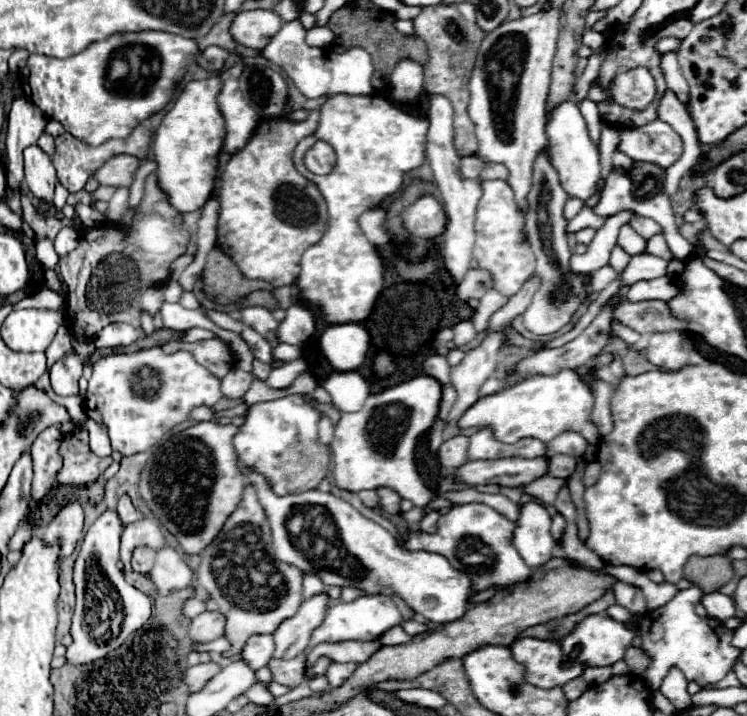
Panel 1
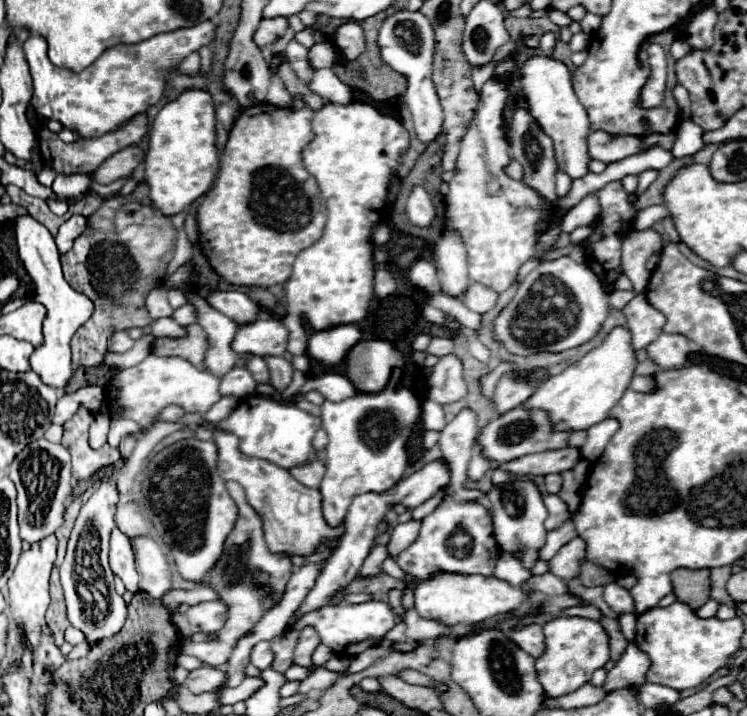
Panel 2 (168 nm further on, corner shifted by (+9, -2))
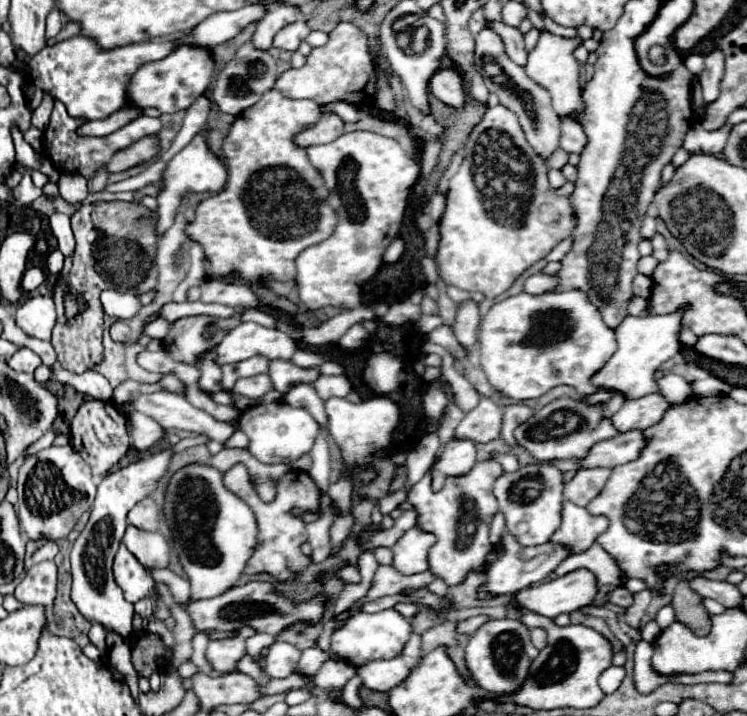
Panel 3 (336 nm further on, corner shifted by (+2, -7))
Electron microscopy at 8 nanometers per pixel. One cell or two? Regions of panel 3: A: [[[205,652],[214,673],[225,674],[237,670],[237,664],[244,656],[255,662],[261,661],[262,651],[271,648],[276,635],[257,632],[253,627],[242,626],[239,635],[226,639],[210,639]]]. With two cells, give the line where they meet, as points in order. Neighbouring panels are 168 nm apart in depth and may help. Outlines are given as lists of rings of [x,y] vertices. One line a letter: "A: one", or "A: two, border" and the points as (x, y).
A: two, border (258, 633), (252, 634), (245, 641), (246, 655)

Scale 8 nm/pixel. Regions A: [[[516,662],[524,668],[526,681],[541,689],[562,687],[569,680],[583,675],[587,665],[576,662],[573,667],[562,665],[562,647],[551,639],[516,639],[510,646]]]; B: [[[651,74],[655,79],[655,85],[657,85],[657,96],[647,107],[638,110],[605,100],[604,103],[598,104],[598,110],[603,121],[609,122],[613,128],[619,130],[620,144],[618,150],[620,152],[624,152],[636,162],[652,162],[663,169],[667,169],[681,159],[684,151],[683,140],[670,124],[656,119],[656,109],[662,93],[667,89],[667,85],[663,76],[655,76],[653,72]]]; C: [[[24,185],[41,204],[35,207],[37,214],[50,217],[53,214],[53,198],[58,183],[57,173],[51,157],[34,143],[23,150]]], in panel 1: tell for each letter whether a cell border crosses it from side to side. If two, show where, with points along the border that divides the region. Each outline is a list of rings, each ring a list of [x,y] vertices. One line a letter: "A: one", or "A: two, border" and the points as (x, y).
A: one
B: two, border (656, 119), (642, 125), (619, 130)
C: one

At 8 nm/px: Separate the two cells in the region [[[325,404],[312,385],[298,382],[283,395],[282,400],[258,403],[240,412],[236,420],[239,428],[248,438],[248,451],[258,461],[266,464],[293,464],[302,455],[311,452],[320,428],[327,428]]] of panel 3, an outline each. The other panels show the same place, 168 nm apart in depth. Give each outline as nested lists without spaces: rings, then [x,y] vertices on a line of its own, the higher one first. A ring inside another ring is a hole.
[[[298,382],[294,388],[283,395],[282,402],[291,405],[291,407],[309,411],[320,428],[327,428],[328,418],[326,416],[325,404],[319,398],[312,385]]]
[[[282,400],[249,407],[240,412],[235,423],[236,428],[248,438],[248,451],[266,464],[293,464],[299,457],[311,452],[320,431],[319,424],[309,411],[291,407]]]

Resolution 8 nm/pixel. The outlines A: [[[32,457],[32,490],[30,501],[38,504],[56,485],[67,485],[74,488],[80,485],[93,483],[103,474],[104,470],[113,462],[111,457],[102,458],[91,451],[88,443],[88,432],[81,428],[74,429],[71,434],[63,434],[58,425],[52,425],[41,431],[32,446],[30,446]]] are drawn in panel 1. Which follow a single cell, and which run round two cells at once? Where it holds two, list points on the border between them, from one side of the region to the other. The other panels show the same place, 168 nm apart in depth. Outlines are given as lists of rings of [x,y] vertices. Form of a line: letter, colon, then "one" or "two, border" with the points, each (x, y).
A: two, border (64, 436), (57, 449), (61, 459), (61, 465), (56, 475), (58, 483)

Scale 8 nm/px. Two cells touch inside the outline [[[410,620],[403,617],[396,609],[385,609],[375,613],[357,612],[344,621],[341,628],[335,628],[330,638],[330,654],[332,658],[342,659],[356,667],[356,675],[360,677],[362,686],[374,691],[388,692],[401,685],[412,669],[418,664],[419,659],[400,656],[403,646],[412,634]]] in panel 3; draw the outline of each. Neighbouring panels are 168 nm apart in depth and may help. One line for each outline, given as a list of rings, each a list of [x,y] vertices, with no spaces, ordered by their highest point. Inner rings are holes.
[[[396,609],[380,610],[378,613],[357,612],[348,617],[341,628],[335,628],[331,634],[331,657],[347,661],[356,668],[369,664],[370,661],[398,657],[412,634],[409,622],[410,620]]]
[[[407,656],[393,657],[393,659],[370,661],[369,664],[356,668],[356,675],[360,677],[362,686],[374,691],[388,692],[401,685],[419,659]]]

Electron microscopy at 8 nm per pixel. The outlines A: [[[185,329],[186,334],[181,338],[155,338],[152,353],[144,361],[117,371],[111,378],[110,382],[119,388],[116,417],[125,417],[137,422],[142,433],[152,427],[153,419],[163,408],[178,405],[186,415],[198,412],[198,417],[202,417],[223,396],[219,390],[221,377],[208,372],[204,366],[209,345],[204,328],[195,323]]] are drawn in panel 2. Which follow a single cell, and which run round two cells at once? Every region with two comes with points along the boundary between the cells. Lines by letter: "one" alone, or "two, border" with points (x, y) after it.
A: two, border (152, 353), (162, 356), (179, 356), (196, 367), (204, 369)

